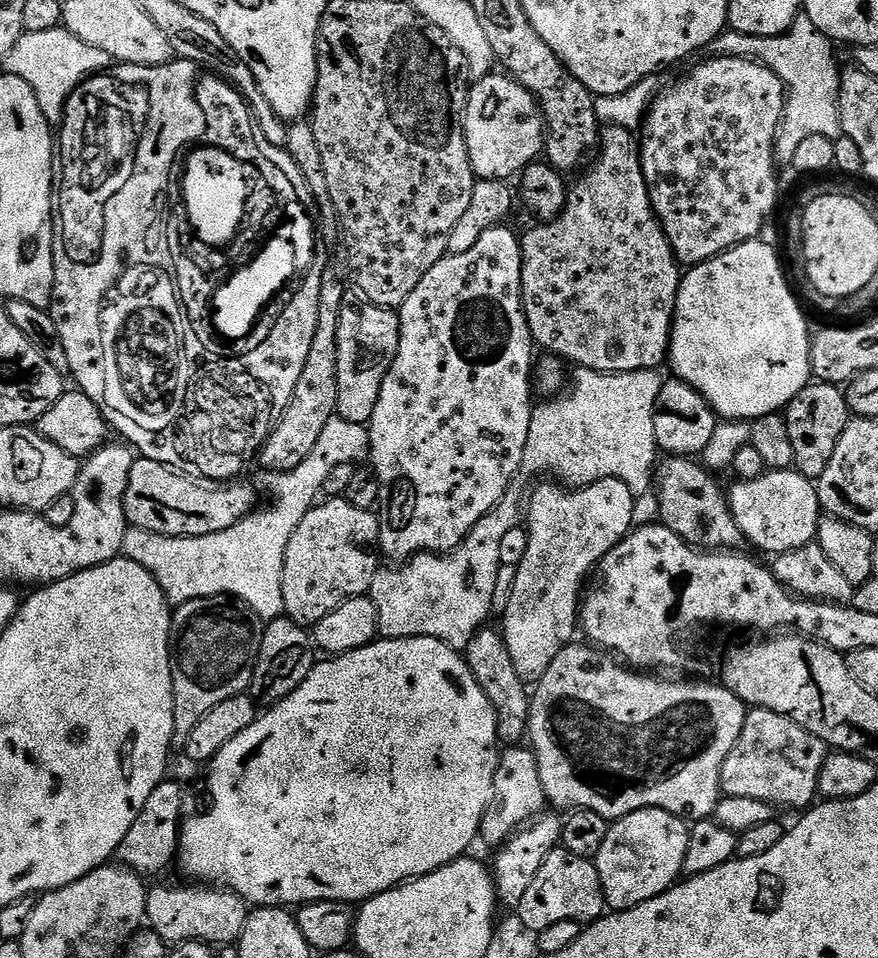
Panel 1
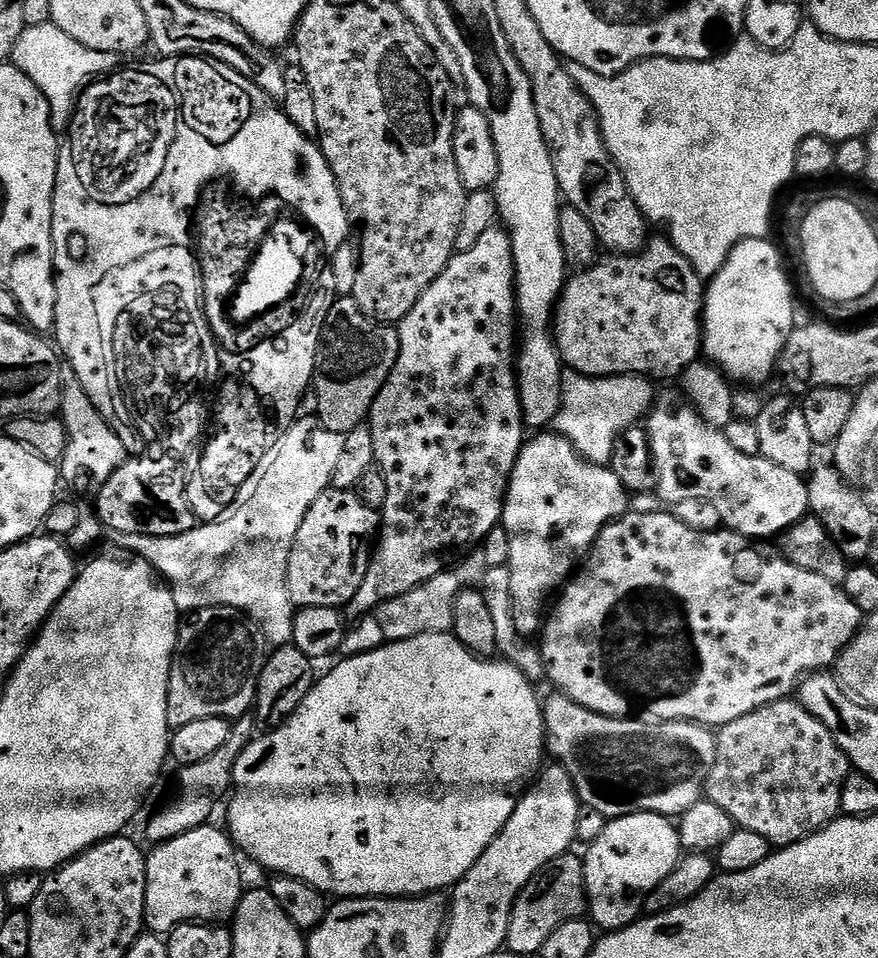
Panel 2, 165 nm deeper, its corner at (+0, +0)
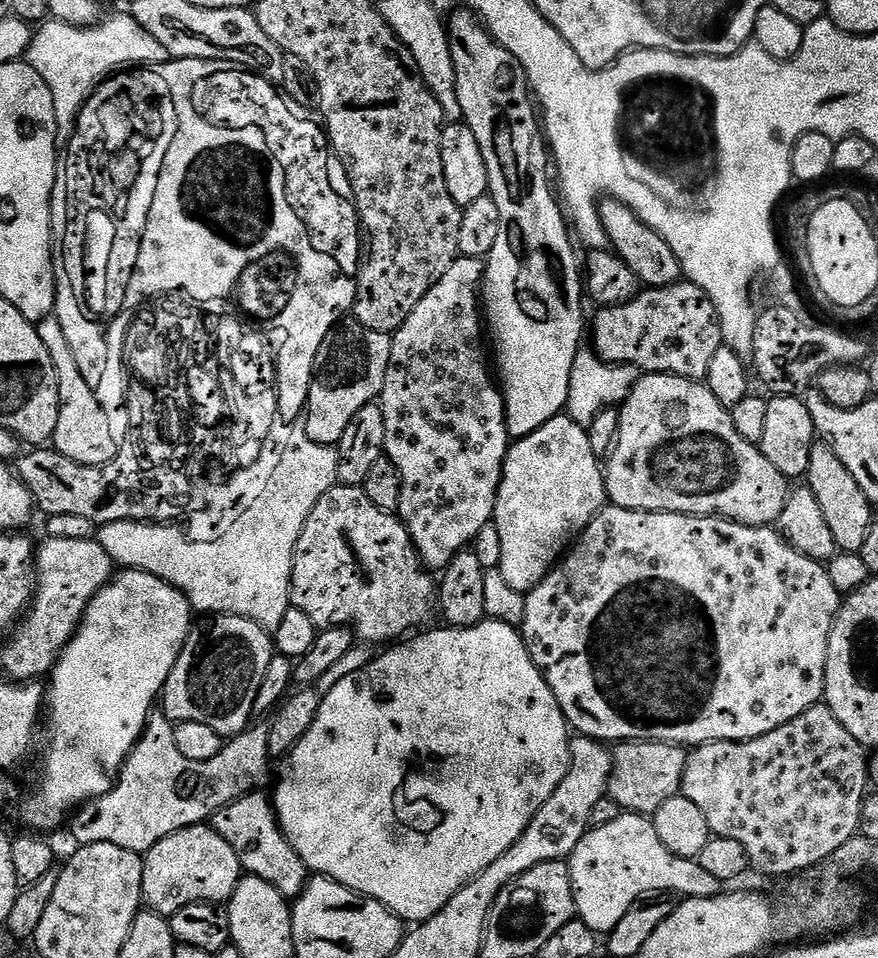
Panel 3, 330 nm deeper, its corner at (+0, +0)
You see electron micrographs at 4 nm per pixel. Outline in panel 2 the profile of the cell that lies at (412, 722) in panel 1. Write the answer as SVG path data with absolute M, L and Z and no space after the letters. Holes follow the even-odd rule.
M431 632L409 640L393 640L378 650L345 656L339 662L317 679L286 723L257 735L242 750L232 775L234 791L226 831L243 855L245 852L272 874L306 882L332 898L411 898L443 893L459 884L474 862L482 858L490 842L510 822L520 797L539 777L546 760L542 700L536 697L537 689L518 666L503 658L475 656L451 634Z

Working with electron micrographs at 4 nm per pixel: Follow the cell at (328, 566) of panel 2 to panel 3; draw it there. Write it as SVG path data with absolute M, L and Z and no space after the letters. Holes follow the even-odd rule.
M340 484L318 498L314 510L310 510L310 518L306 518L306 526L302 526L292 559L290 604L302 610L302 614L306 614L306 618L310 618L317 629L354 626L355 635L359 639L361 636L365 645L387 645L419 629L419 624L434 612L438 584L434 576L432 580L432 576L433 573L420 561L408 528L399 515L378 510L378 506L366 498L363 487L351 488Z

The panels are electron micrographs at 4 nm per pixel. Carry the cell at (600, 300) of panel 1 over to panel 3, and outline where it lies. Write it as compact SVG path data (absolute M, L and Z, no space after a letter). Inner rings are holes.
M681 282L661 288L644 288L625 304L601 307L596 321L590 324L591 347L600 359L608 364L632 364L644 374L681 376L687 380L707 381L710 362L721 348L724 339L720 319L714 310L714 302L698 285Z

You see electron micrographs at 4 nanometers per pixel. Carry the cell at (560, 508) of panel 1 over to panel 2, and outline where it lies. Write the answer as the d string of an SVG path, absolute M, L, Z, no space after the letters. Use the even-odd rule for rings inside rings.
M548 434L537 435L540 436L537 440L529 439L521 448L512 477L508 479L508 494L504 498L502 517L502 527L510 534L510 558L506 567L510 570L514 624L523 636L529 638L535 637L543 629L546 609L554 593L563 589L577 571L578 565L591 552L592 543L596 541L600 531L607 524L620 519L630 508L630 493L618 478L618 474L612 472L611 467L591 464L585 460L567 435L544 435Z

